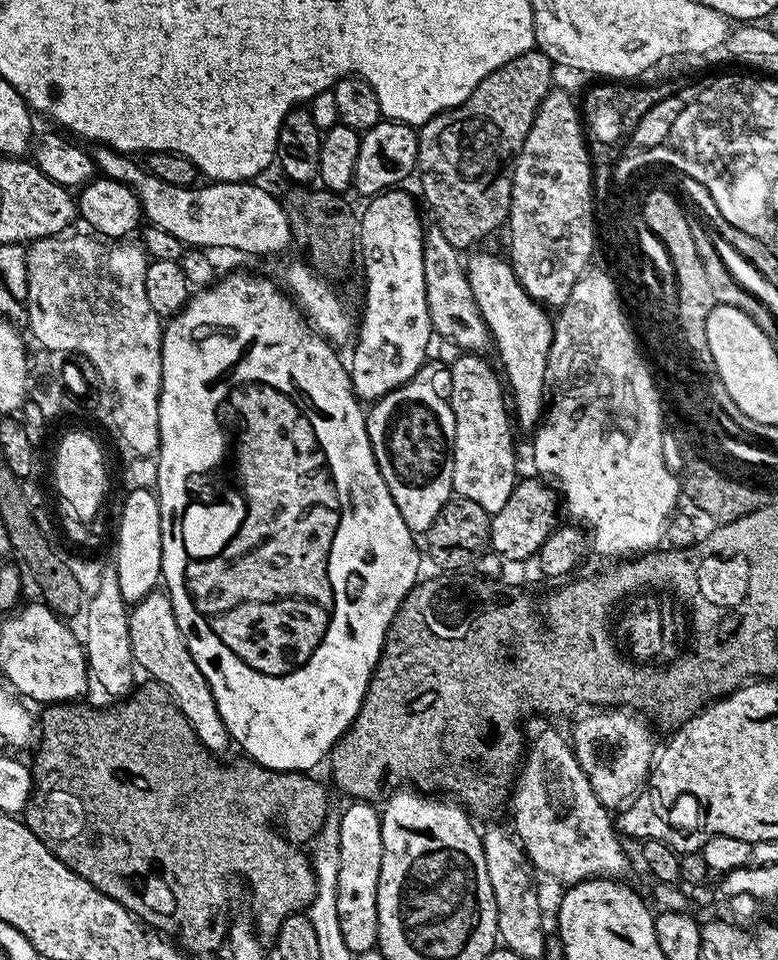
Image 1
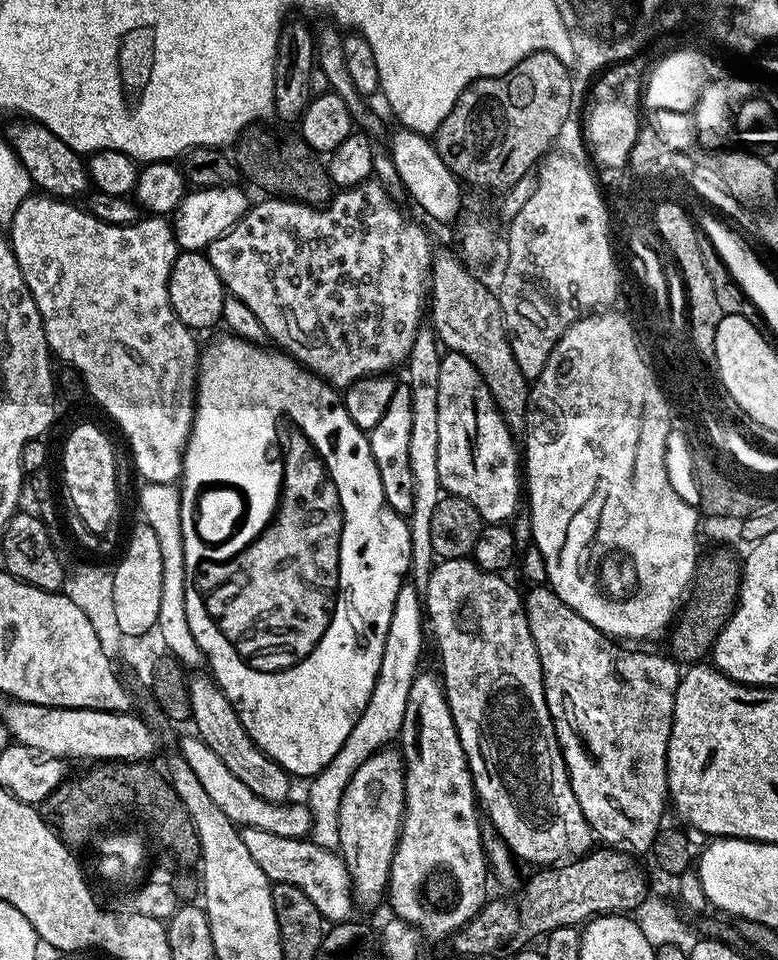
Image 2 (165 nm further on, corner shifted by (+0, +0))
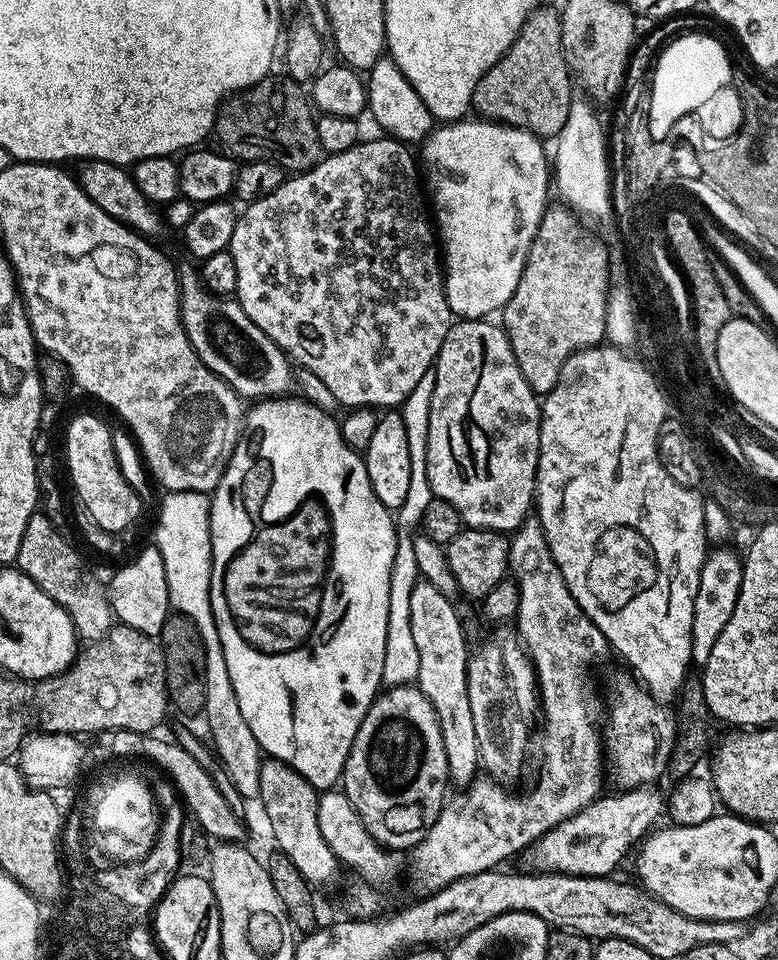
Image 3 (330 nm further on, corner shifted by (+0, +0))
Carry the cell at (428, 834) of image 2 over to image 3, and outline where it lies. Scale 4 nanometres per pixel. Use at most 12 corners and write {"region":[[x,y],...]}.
{"region":[[410,594],[415,687],[442,726],[448,775],[481,767],[467,693],[470,657],[451,597]]}

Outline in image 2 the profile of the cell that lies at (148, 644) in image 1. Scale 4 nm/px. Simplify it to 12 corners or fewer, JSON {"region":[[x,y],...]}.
{"region":[[211,675],[188,681],[195,735],[249,790],[283,804],[293,777],[250,738]]}

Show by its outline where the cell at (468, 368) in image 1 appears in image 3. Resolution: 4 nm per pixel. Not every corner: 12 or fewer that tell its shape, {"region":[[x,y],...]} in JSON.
{"region":[[499,323],[436,355],[426,474],[469,528],[515,533],[541,401]]}

